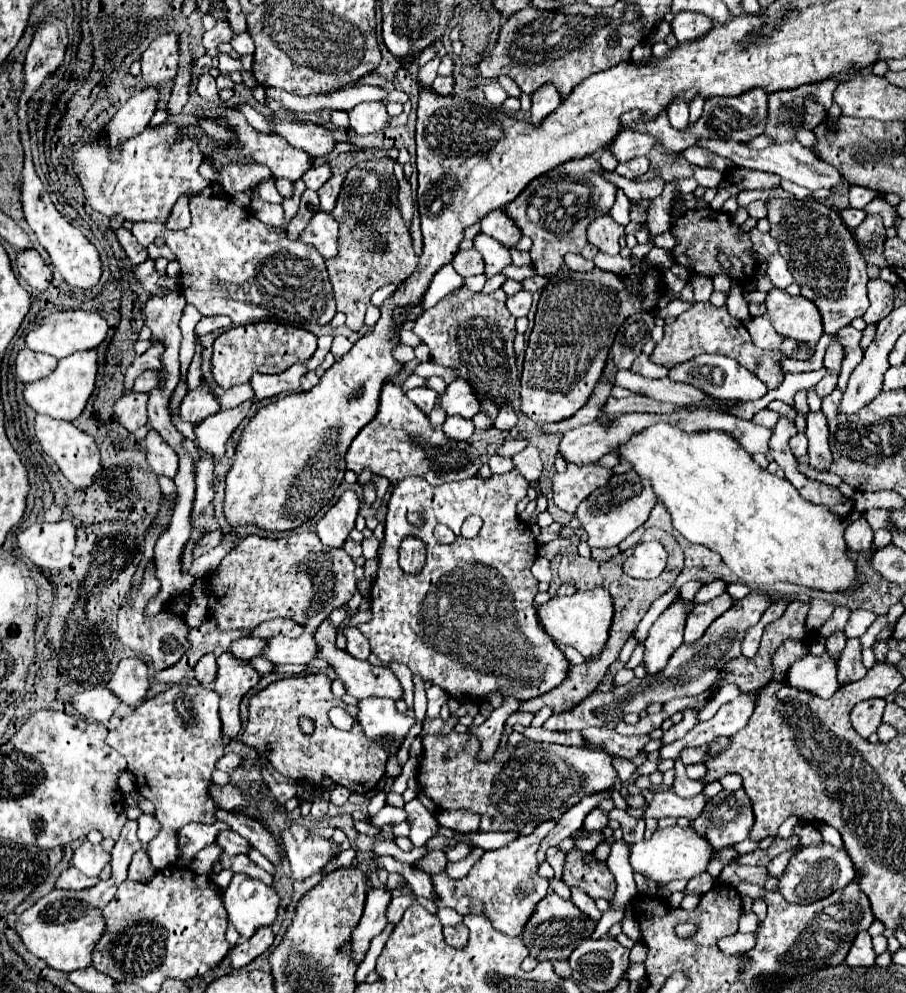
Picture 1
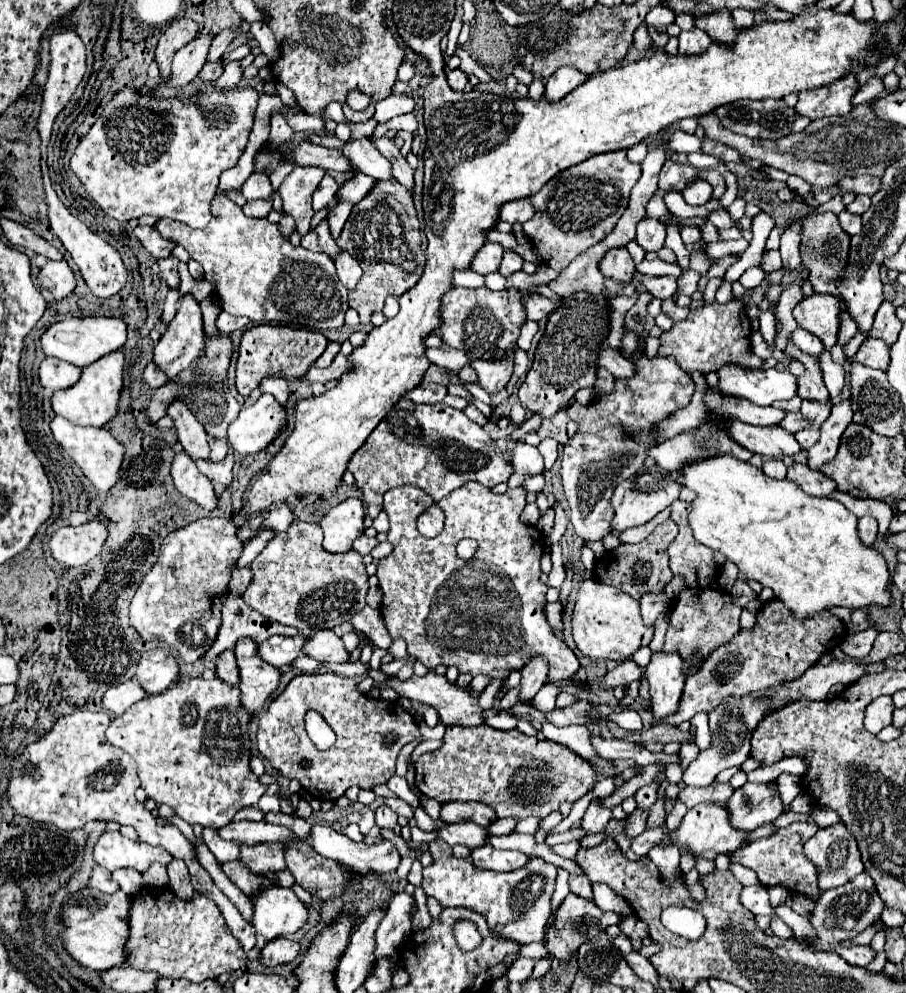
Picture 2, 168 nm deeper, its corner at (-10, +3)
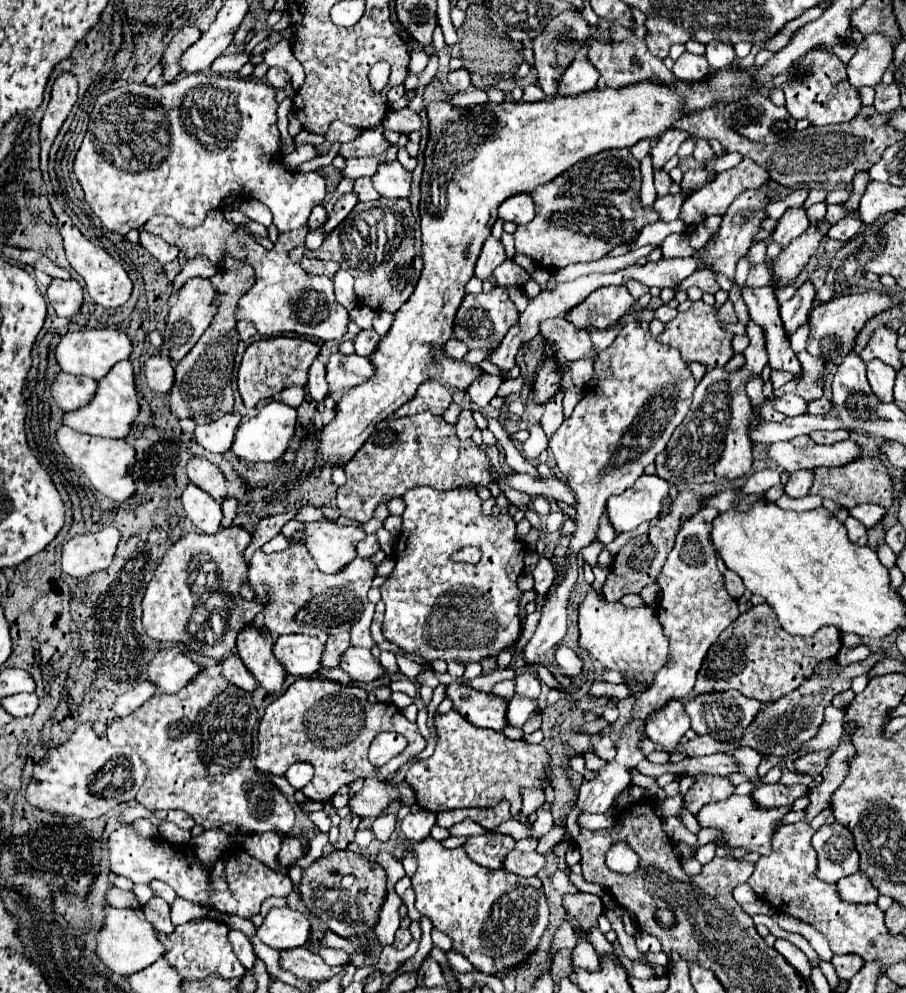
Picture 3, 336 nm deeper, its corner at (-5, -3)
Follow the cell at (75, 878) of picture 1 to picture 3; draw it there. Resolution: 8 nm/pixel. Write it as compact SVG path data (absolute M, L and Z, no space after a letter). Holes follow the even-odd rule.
M116 886L110 888L106 904L114 906L114 908L144 908L144 904L138 902L138 898L134 896L134 892L124 892L124 890L116 888Z

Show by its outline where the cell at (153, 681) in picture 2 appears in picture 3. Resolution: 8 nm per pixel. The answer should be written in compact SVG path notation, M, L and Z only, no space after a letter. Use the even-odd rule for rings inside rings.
M178 644L172 648L160 650L148 666L150 682L154 682L158 686L158 692L164 692L164 694L178 692L180 688L190 684L200 672L202 672L202 666L190 660L190 656Z

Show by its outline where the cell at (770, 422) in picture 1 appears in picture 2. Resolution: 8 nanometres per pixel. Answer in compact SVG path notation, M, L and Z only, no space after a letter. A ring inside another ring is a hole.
M787 412L785 418L779 422L779 426L785 428L787 432L791 432L791 434L795 434L795 432L799 432L799 430L803 430L803 428L809 428L807 422L803 420L803 416L799 416L799 412L797 412L797 414L795 414L795 412Z

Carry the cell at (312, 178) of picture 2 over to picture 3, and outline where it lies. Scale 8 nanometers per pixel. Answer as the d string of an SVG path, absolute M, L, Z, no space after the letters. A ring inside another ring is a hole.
M210 70L180 74L180 78L164 86L128 84L106 90L94 102L88 132L74 160L74 172L94 214L108 230L122 236L144 226L154 214L172 216L186 226L198 226L206 214L220 208L228 196L260 200L270 208L274 226L280 232L288 232L308 224L312 208L322 204L326 196L326 184L318 172L300 174L286 170L282 158L278 162L280 132L276 126L276 110L278 102L272 86L256 78L222 76Z

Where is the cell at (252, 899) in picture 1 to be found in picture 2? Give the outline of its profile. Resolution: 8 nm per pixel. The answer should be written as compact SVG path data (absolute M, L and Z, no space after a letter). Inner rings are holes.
M271 884L267 890L251 894L251 926L265 940L297 932L307 922L307 908L291 888Z

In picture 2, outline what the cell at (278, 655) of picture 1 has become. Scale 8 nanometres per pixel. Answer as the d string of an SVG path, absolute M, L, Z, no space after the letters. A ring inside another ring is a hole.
M319 630L307 638L307 648L303 648L303 652L305 656L319 662L347 662L349 658L349 652L343 648L341 638L331 630Z

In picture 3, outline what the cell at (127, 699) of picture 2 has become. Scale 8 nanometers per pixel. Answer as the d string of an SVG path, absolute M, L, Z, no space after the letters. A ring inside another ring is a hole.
M142 682L134 690L118 696L118 700L114 704L114 710L118 712L118 716L128 716L136 708L140 708L150 696L154 696L154 692L156 692L156 686L152 682Z

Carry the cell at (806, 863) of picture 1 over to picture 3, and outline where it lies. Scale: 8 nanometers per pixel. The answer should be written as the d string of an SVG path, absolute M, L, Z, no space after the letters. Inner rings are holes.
M838 822L822 826L812 836L812 846L818 854L818 878L838 882L858 870L858 850L850 830Z

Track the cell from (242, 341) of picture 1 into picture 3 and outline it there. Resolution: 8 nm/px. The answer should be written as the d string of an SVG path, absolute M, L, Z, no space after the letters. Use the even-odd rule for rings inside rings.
M268 338L250 344L244 352L240 372L238 372L238 390L246 408L254 408L260 400L268 400L274 394L282 392L288 386L306 386L308 368L318 356L318 346L302 338Z

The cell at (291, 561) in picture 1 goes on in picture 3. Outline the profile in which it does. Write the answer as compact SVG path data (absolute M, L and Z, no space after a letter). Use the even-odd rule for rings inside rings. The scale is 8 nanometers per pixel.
M302 544L288 546L278 554L264 554L256 550L250 558L250 584L258 598L264 602L264 624L274 634L310 634L310 636L336 636L350 632L352 624L360 620L368 604L368 590L376 578L376 564L366 558L356 558L338 574L322 574Z

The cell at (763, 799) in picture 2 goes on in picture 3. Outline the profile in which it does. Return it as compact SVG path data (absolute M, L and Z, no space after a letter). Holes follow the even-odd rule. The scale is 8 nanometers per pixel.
M762 784L752 792L754 800L762 808L780 808L780 806L790 806L794 804L796 798L802 796L802 784Z

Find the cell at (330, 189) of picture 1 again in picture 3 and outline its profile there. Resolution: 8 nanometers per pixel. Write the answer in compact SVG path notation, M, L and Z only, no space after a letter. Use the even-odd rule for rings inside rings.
M358 178L356 186L354 186L354 192L358 194L360 202L370 202L370 200L380 198L378 190L374 190L374 186L372 186L372 178Z

